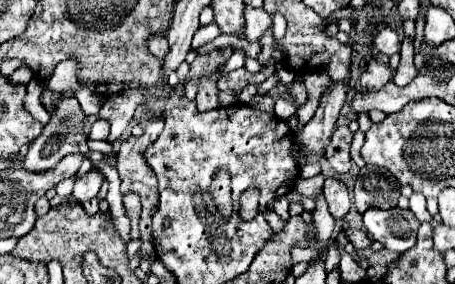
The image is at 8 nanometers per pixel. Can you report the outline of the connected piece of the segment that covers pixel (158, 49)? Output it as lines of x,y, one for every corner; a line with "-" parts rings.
151,36
151,40
149,40
149,52
151,52
153,56
165,58
165,56
167,56
167,50
169,50
169,46
167,46
167,40
165,40
165,38
161,38
161,36

